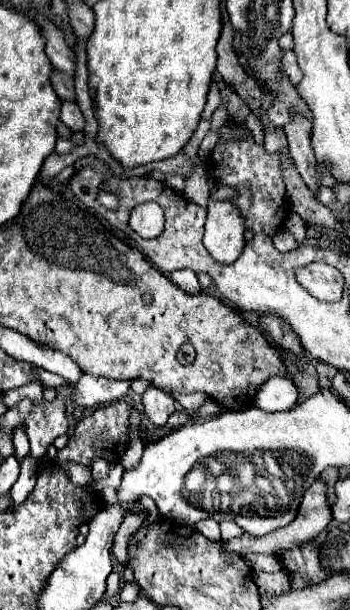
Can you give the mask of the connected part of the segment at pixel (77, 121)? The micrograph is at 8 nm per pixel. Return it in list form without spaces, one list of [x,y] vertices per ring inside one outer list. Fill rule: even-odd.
[[[60,100],[60,120],[76,132],[82,132],[84,128],[84,116],[80,112],[80,108],[76,106],[76,102],[68,102],[68,100]]]

